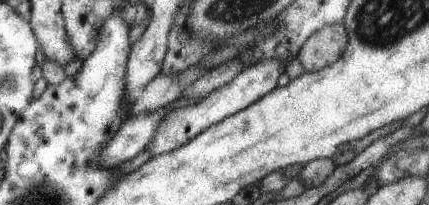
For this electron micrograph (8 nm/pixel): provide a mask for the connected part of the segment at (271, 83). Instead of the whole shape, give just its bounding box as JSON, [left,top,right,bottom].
[145,60,283,155]

